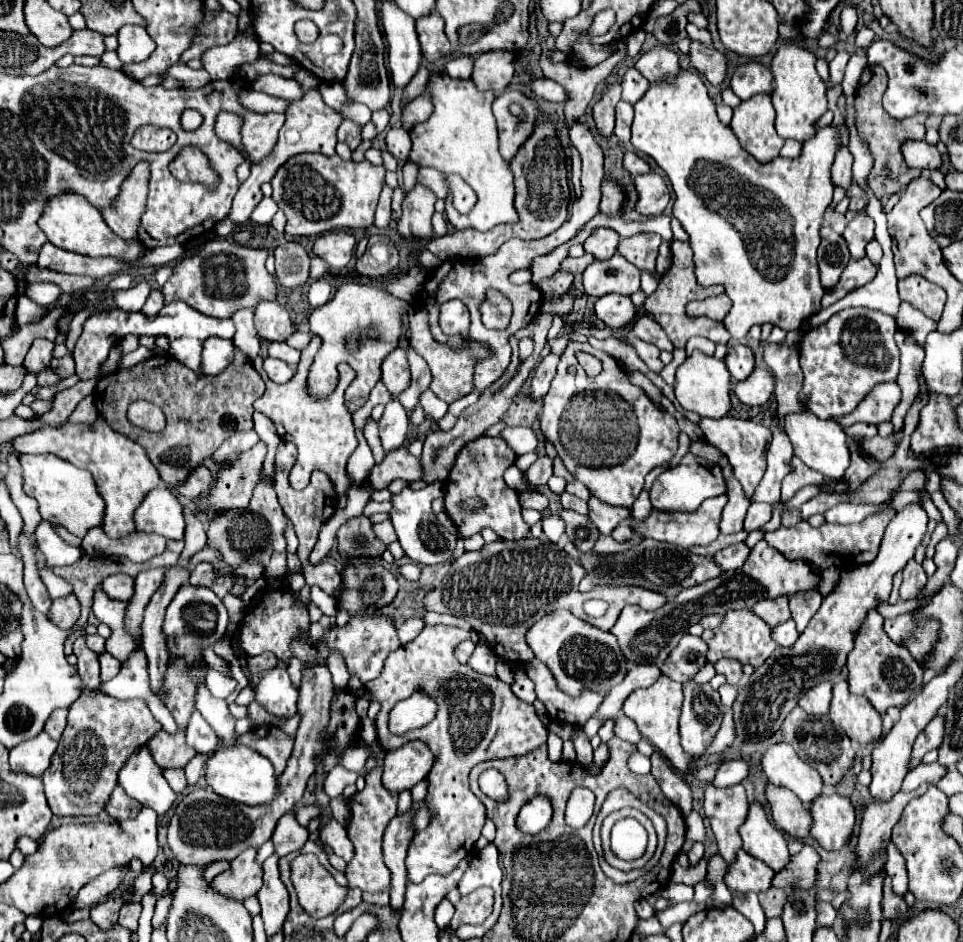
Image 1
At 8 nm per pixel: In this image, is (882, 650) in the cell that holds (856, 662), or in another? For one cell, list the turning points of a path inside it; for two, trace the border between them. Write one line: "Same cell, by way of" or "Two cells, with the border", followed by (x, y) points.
Same cell, by way of (870, 652)

